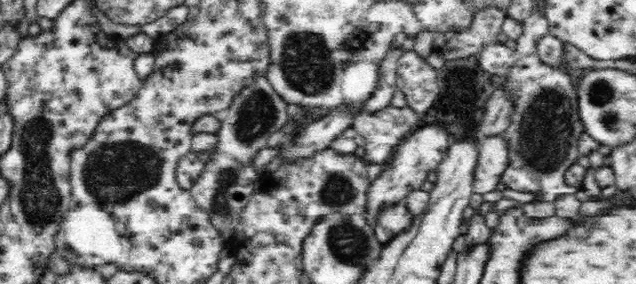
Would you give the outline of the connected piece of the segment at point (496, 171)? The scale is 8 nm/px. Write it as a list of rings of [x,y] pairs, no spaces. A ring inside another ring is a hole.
[[[502,136],[484,137],[478,150],[474,193],[485,194],[497,190],[501,173],[508,163],[506,141]]]

